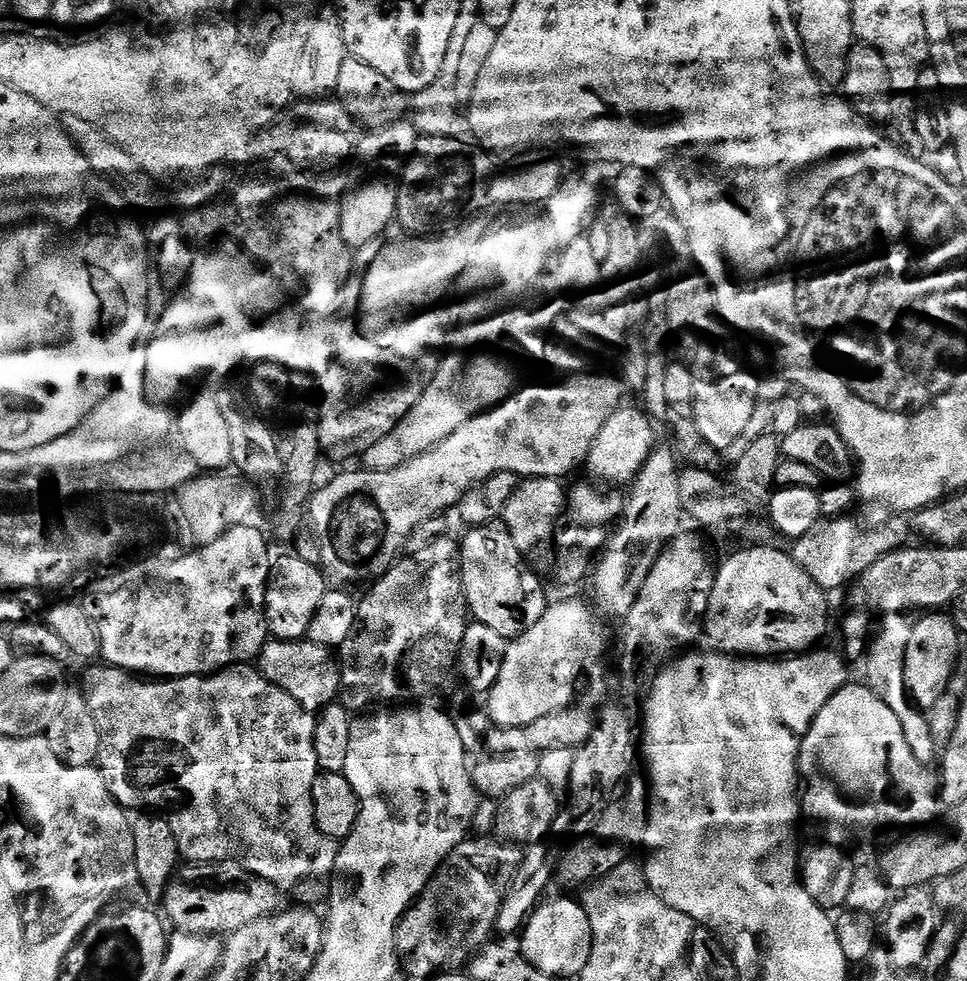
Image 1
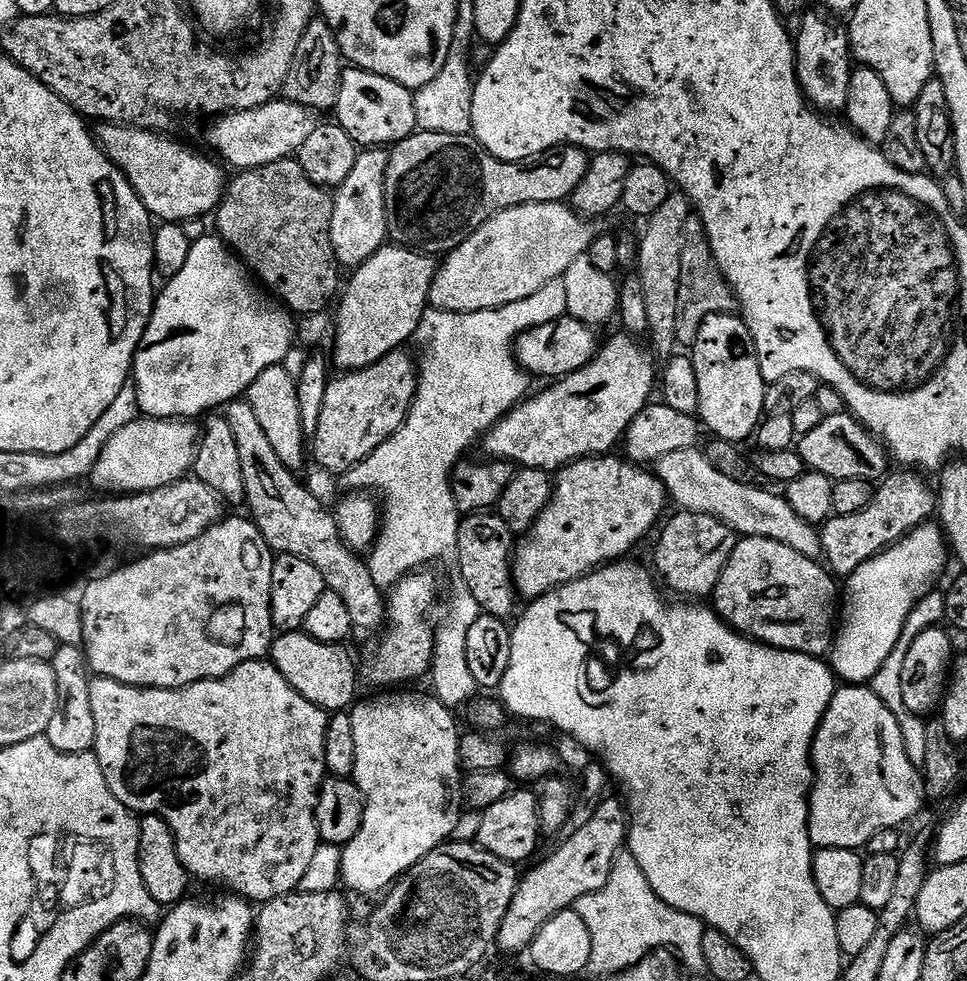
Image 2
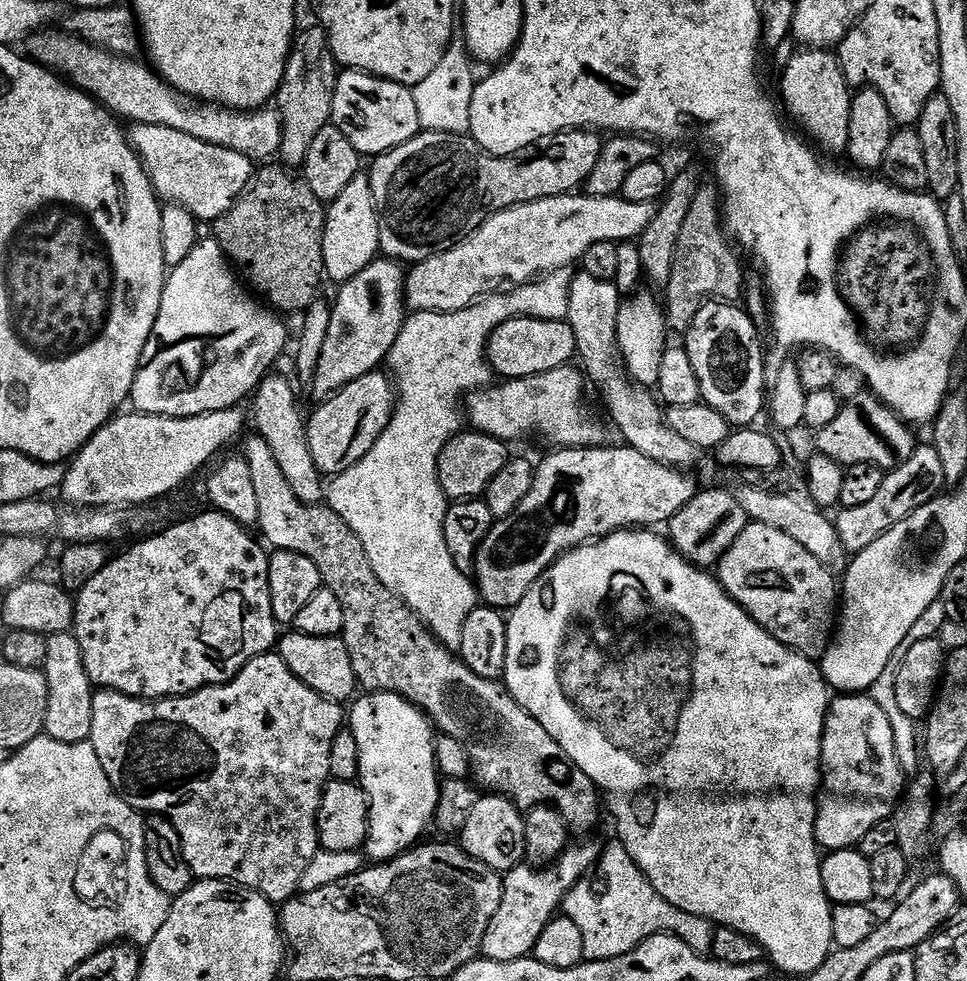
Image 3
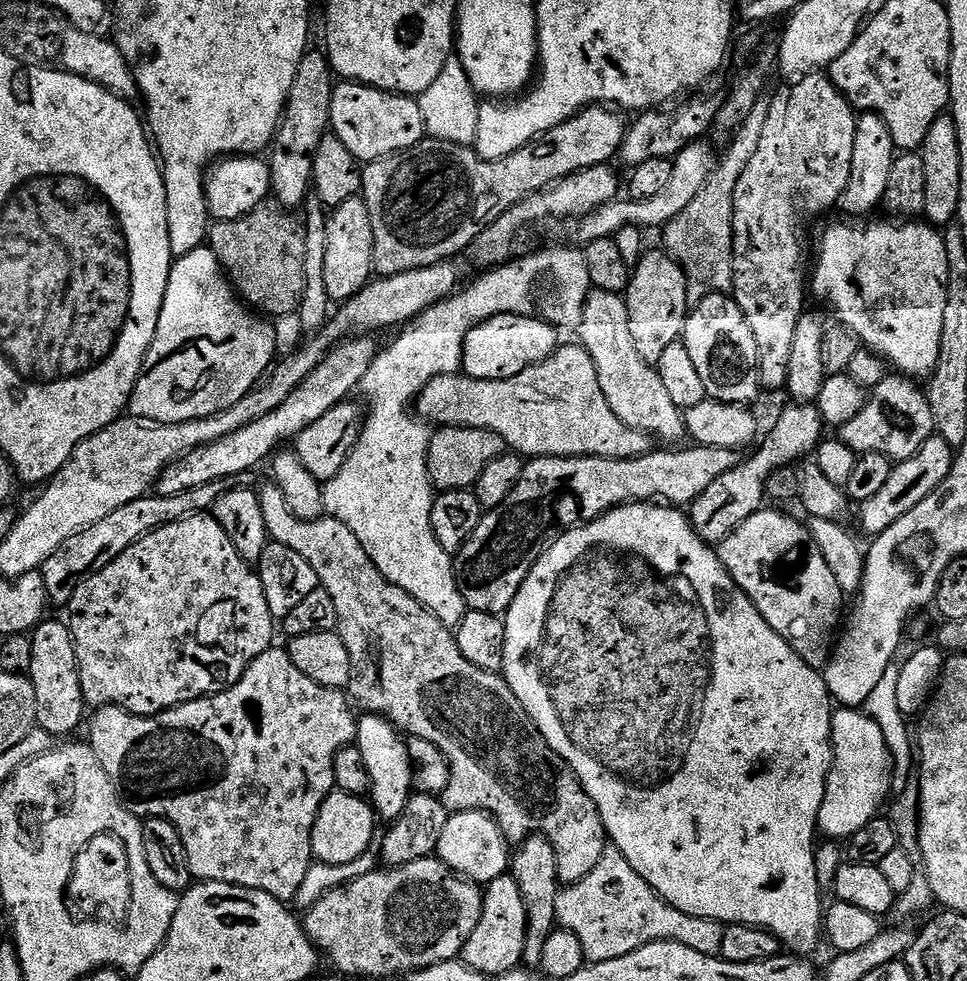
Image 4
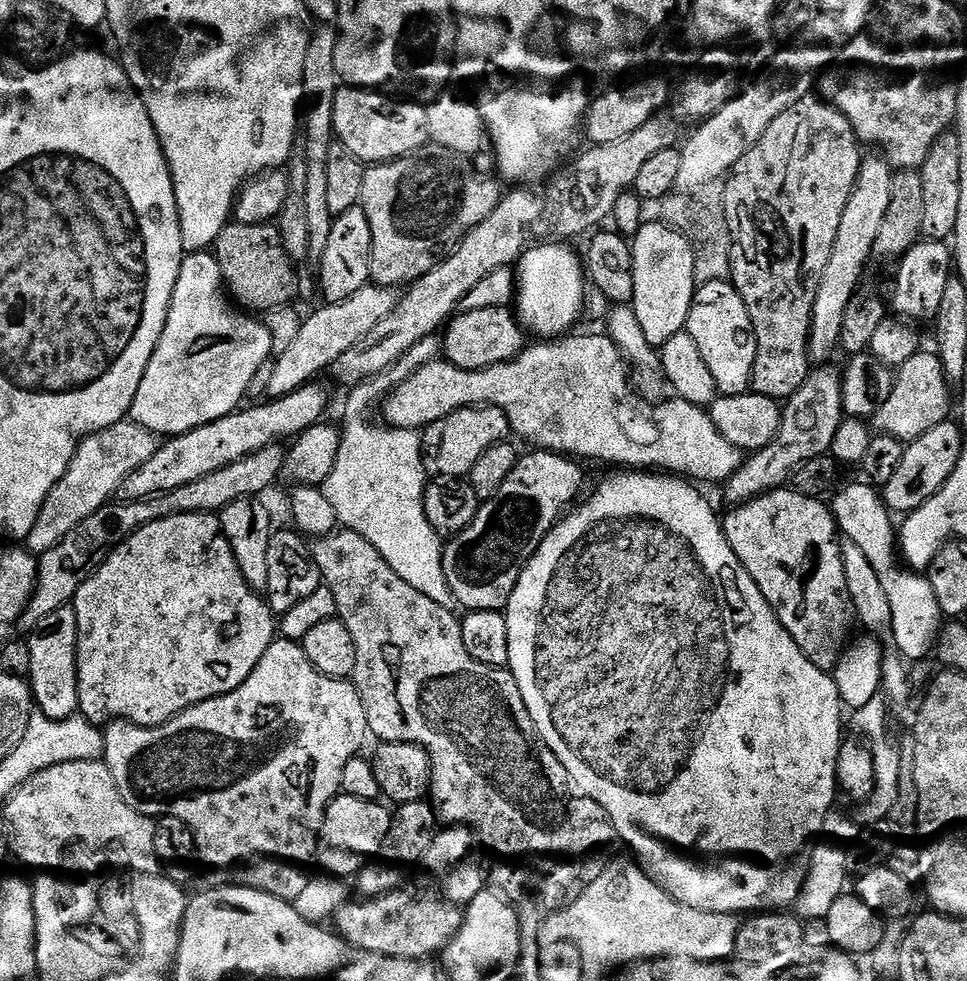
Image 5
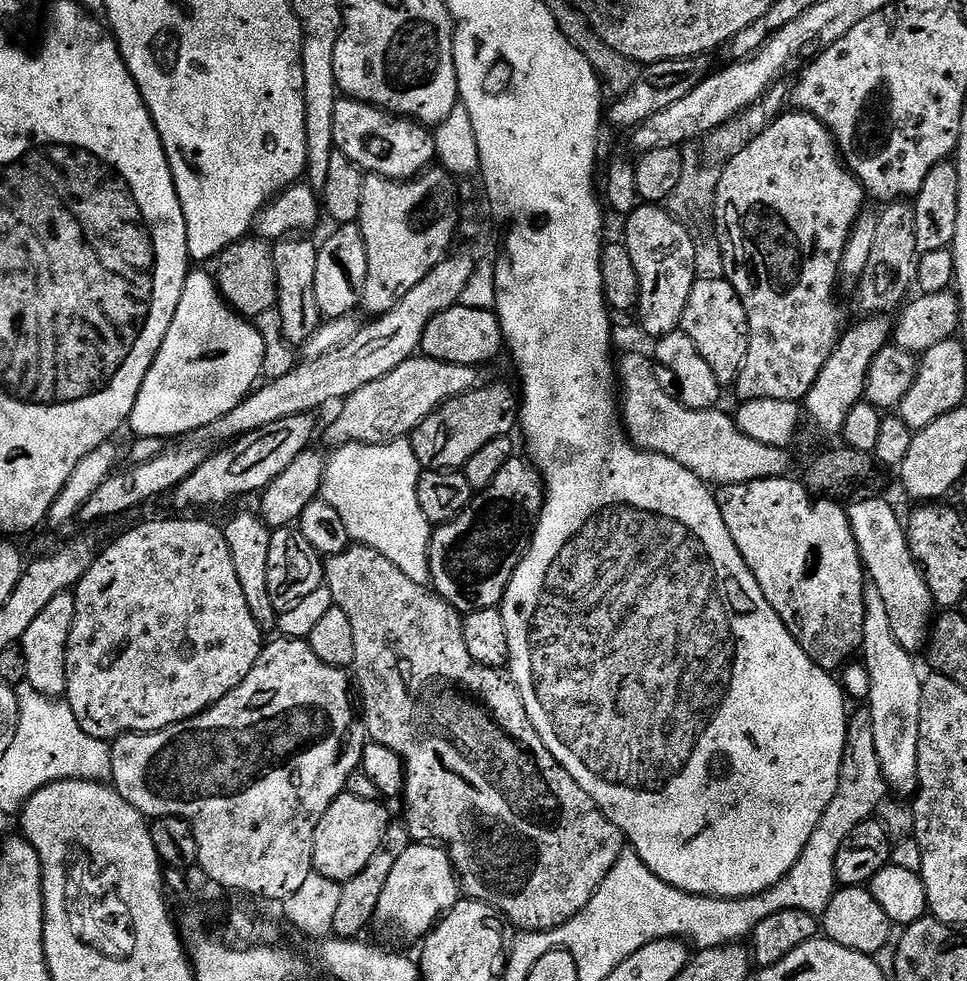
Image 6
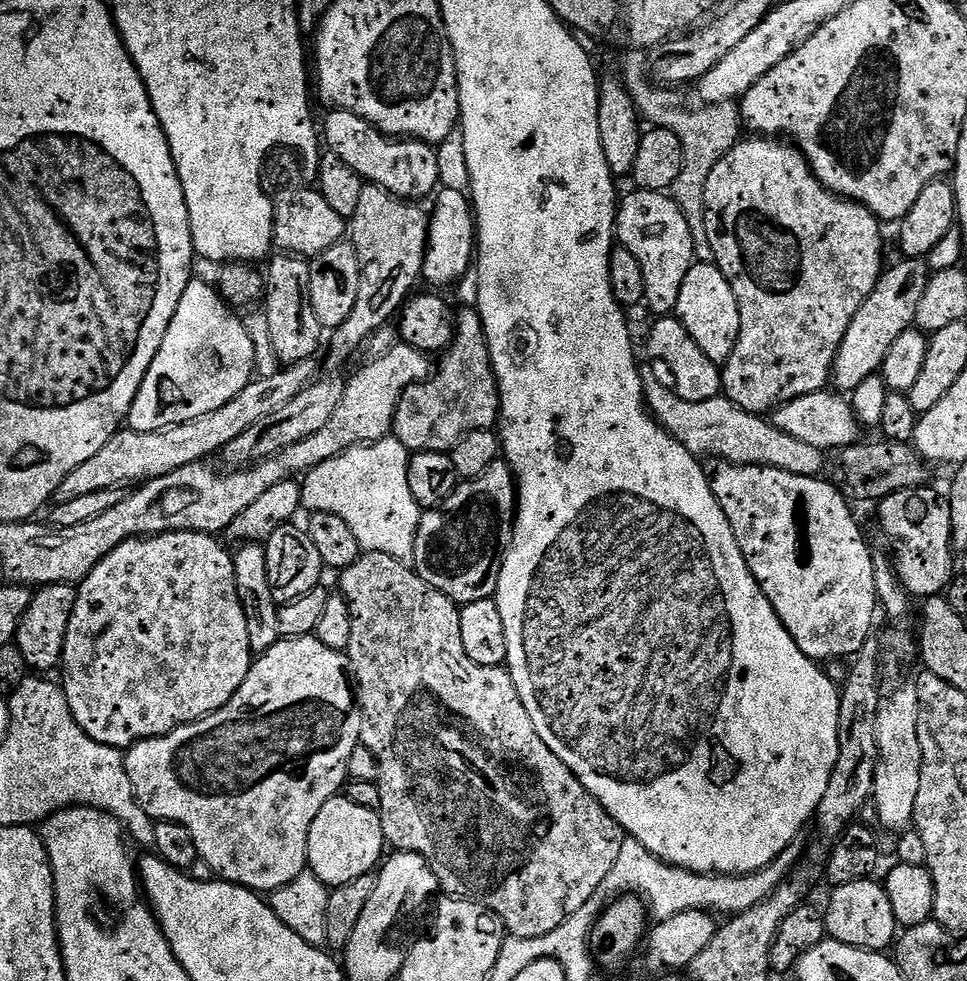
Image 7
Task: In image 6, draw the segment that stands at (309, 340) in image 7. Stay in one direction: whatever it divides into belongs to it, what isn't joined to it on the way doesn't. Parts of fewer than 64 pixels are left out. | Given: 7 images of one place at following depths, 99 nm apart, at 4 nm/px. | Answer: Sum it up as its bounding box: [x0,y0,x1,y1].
[272,238,322,346]

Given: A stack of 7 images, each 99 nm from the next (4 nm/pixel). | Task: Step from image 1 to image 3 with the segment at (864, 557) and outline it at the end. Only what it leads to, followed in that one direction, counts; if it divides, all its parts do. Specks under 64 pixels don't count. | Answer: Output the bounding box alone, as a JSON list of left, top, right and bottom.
[834,443,945,554]

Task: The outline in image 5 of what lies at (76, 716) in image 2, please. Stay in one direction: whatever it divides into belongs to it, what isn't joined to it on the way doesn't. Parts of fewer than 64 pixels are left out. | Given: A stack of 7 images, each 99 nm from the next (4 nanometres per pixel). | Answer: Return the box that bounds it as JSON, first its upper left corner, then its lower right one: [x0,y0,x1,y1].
[27,607,78,720]

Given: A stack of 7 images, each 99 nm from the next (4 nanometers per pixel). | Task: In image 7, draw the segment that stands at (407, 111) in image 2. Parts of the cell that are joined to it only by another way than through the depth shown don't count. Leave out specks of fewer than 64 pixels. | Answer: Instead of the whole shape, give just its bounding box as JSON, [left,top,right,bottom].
[322,110,441,202]

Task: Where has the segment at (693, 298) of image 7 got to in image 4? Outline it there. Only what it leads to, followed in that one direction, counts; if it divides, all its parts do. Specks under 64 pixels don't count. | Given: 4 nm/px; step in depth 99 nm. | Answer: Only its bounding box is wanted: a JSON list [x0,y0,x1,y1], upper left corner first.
[682,294,761,406]

